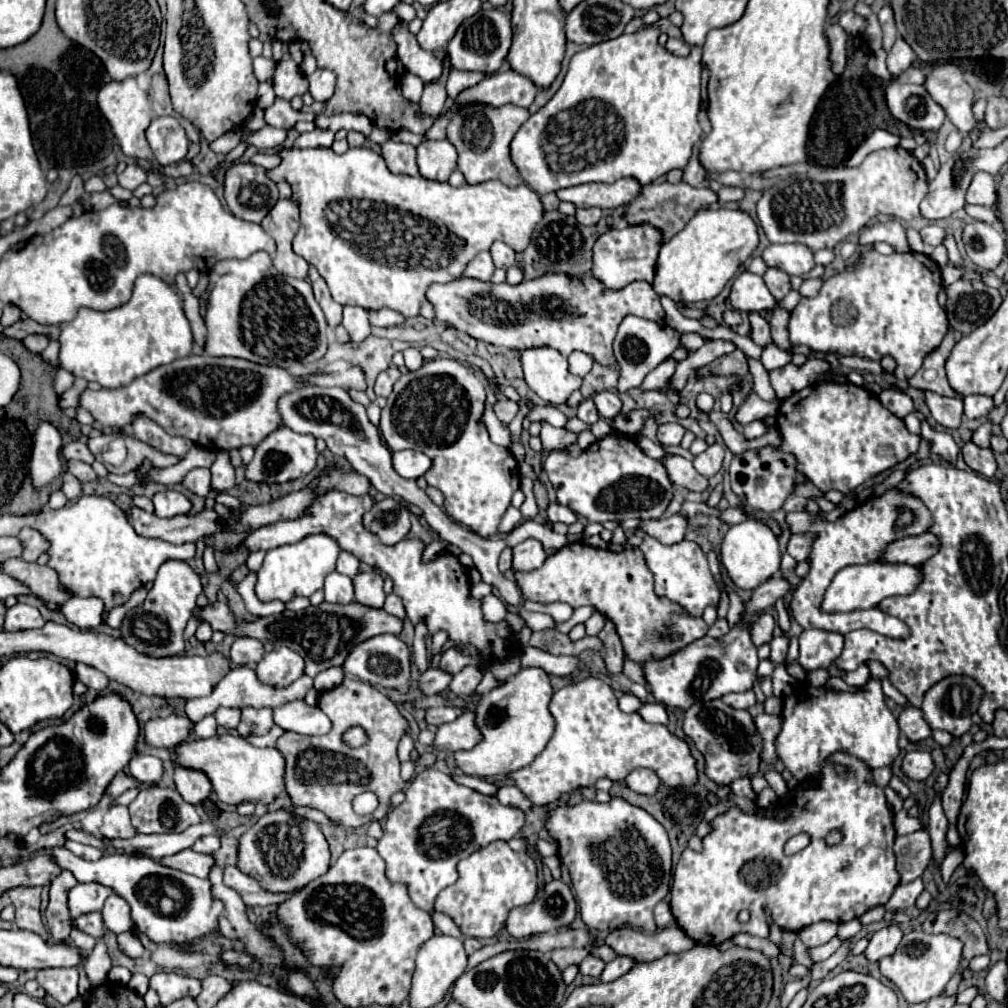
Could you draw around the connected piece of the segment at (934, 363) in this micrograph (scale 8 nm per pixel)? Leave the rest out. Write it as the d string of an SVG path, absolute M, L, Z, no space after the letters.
M950 328L943 343L935 351L931 351L931 355L927 355L923 367L909 379L909 385L921 391L933 391L945 397L959 397L949 387L947 377L945 377L945 361L949 359L953 345L955 345L954 330Z

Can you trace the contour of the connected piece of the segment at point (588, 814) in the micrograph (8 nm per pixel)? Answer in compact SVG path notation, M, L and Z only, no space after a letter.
M613 797L609 803L581 801L575 807L551 807L545 829L559 847L559 859L569 869L571 883L579 901L583 923L589 929L613 931L619 927L637 927L655 933L653 907L669 893L671 881L671 845L667 831L645 809Z

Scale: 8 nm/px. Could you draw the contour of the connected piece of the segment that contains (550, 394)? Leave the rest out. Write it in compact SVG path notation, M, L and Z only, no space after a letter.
M551 347L521 351L521 367L529 389L549 405L563 405L583 381L569 373L567 359Z

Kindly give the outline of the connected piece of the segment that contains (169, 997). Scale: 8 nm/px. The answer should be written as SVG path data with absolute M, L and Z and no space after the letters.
M155 973L149 979L149 987L161 997L161 1005L169 1005L181 997L197 997L201 991L201 981L193 977L181 977L177 973Z

